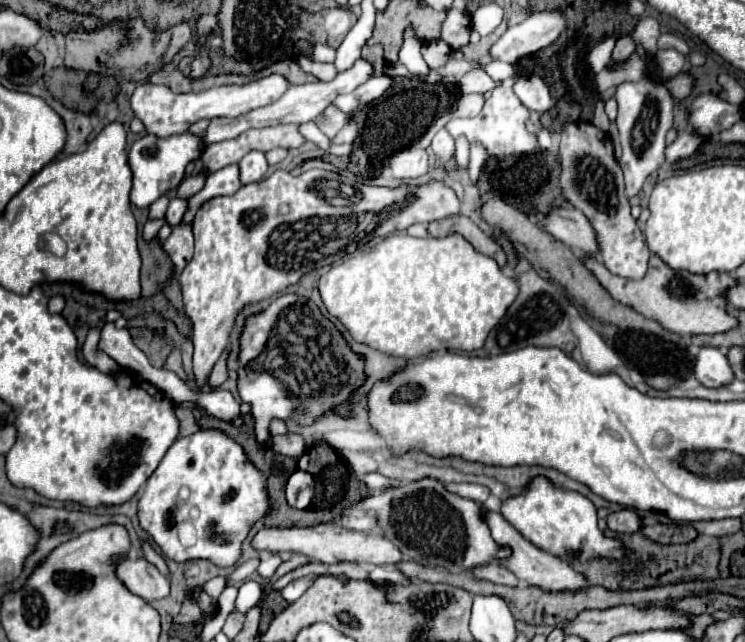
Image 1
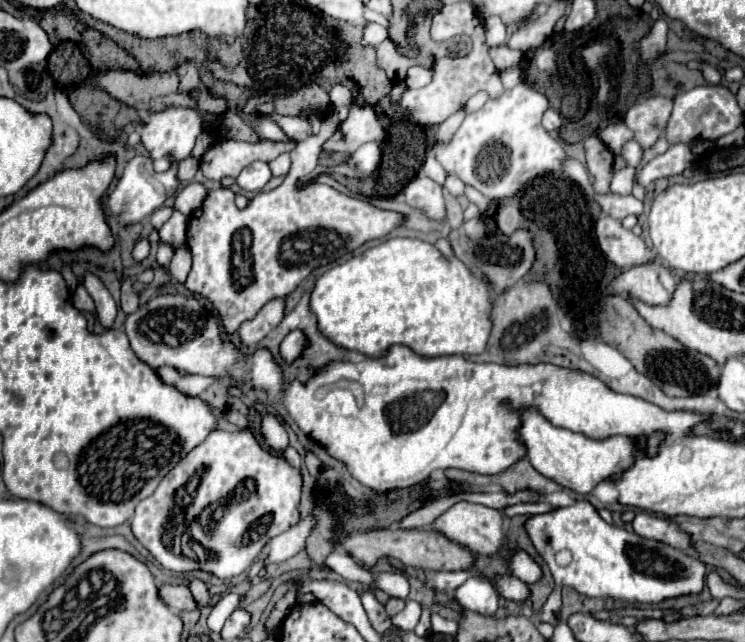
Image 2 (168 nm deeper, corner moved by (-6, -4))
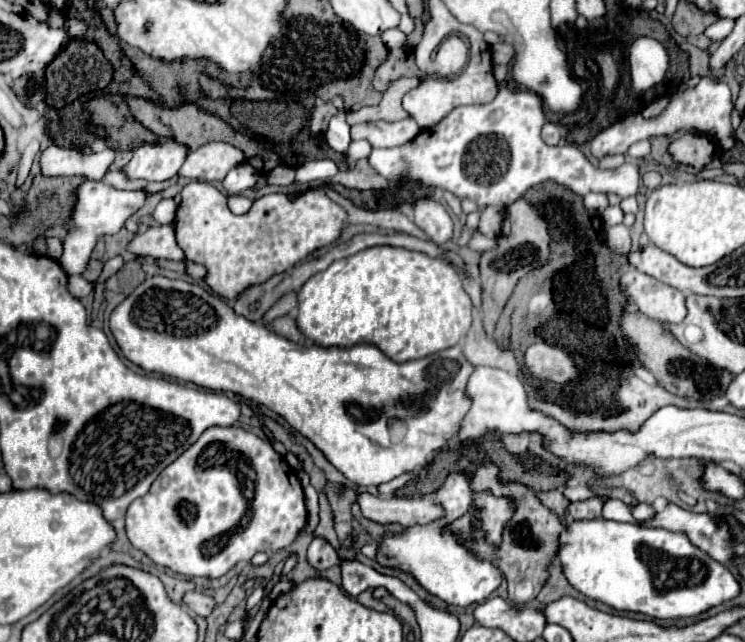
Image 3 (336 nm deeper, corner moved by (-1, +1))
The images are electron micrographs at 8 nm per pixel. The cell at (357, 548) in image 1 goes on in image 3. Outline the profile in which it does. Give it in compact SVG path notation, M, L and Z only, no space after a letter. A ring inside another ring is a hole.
M487 463L477 469L477 473L471 481L471 487L473 487L473 493L491 491L493 495L511 499L511 503L515 505L515 515L507 521L507 527L503 529L503 539L501 539L499 547L495 549L495 547L491 547L491 543L487 543L487 535L483 535L483 531L479 531L479 519L475 519L473 511L471 511L471 515L463 515L463 519L457 519L455 523L451 523L451 531L455 531L455 535L459 535L463 539L463 543L467 543L467 549L473 555L479 555L479 559L491 559L491 563L497 563L497 567L507 577L509 599L515 605L525 605L535 599L535 595L541 591L541 587L547 579L547 565L549 565L551 557L557 553L559 533L563 531L563 521L557 519L547 507L543 507L539 503L539 499L535 497L535 493L529 491L529 487L525 487L521 483L501 485L497 475L499 475L499 469L493 463ZM471 527L475 527L475 531L471 531ZM467 531L471 531L471 539L467 539Z

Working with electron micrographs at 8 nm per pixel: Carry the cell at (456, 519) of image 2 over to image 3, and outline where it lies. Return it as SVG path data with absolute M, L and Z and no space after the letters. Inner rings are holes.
M359 493L357 501L367 519L381 525L397 523L403 531L413 525L433 523L435 519L439 519L439 515L443 515L443 507L439 507L439 503L435 503L429 495L413 499L379 499L371 493Z

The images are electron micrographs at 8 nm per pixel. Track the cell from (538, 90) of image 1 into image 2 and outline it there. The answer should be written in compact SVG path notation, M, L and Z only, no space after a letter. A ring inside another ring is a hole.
M548 108L548 112L544 114L544 120L542 120L542 126L544 126L548 132L556 132L556 130L560 130L562 124L564 124L562 116L560 116L556 110Z

